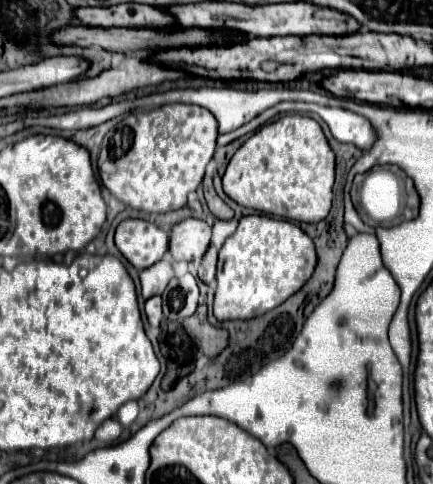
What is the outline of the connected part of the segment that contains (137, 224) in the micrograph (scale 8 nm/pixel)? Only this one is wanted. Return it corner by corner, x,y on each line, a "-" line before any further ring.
126,219
116,227
114,235
118,251
136,269
146,269
162,259
168,249
168,235
150,221

